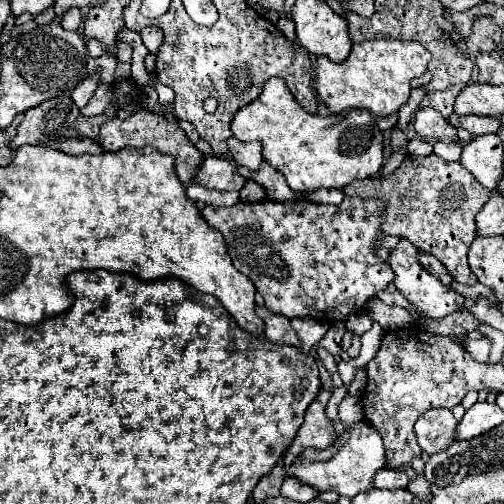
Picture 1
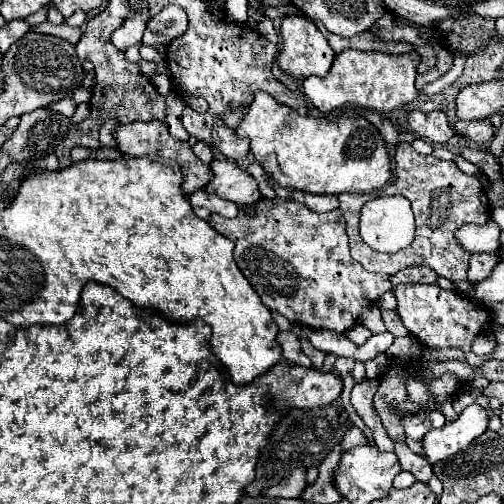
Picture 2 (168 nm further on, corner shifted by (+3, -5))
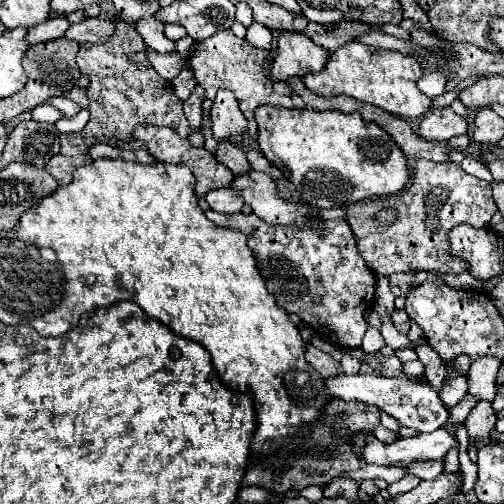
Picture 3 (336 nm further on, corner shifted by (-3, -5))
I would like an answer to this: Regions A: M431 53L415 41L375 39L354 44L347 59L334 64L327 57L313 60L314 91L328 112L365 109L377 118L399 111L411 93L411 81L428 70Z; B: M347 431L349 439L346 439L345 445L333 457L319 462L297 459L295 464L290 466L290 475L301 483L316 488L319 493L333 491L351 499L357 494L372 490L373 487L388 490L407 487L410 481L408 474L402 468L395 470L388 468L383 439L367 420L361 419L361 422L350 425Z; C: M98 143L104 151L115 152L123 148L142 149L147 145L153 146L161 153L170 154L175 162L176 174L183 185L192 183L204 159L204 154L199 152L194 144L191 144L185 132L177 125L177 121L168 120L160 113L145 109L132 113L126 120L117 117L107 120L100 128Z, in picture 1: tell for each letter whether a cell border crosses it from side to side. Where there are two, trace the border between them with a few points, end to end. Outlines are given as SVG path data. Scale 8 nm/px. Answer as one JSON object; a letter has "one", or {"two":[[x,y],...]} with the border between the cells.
{"A":"one","B":{"two":[[387,467],[380,469],[375,474],[373,477],[374,486]]},"C":"one"}

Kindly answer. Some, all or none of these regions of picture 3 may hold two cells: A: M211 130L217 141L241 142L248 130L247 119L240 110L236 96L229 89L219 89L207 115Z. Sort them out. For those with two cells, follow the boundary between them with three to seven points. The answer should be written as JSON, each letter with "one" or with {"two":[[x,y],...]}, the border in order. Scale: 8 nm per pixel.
{"A":"one"}

